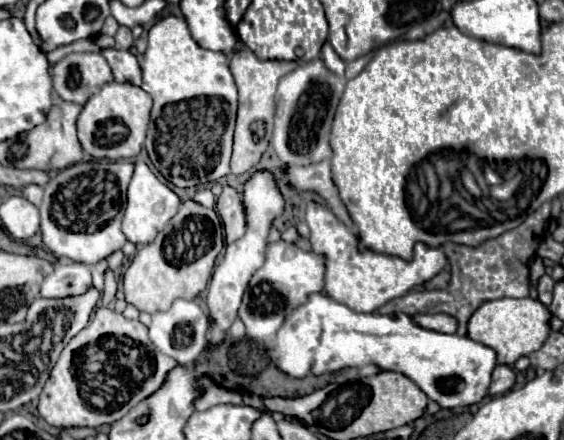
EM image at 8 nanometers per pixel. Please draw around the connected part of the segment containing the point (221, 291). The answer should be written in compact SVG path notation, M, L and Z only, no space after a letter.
M255 170L243 182L241 198L243 198L243 214L245 214L247 230L245 230L243 238L239 238L237 242L233 242L231 246L225 248L225 256L215 266L211 282L207 286L207 306L211 310L211 326L207 332L207 340L211 346L217 346L223 340L227 328L237 318L237 310L239 310L243 292L247 288L247 282L251 280L253 272L257 272L257 268L261 268L261 264L265 262L267 236L269 236L271 226L273 226L273 220L279 218L283 214L283 208L285 208L285 198L279 190L277 178L269 170Z

